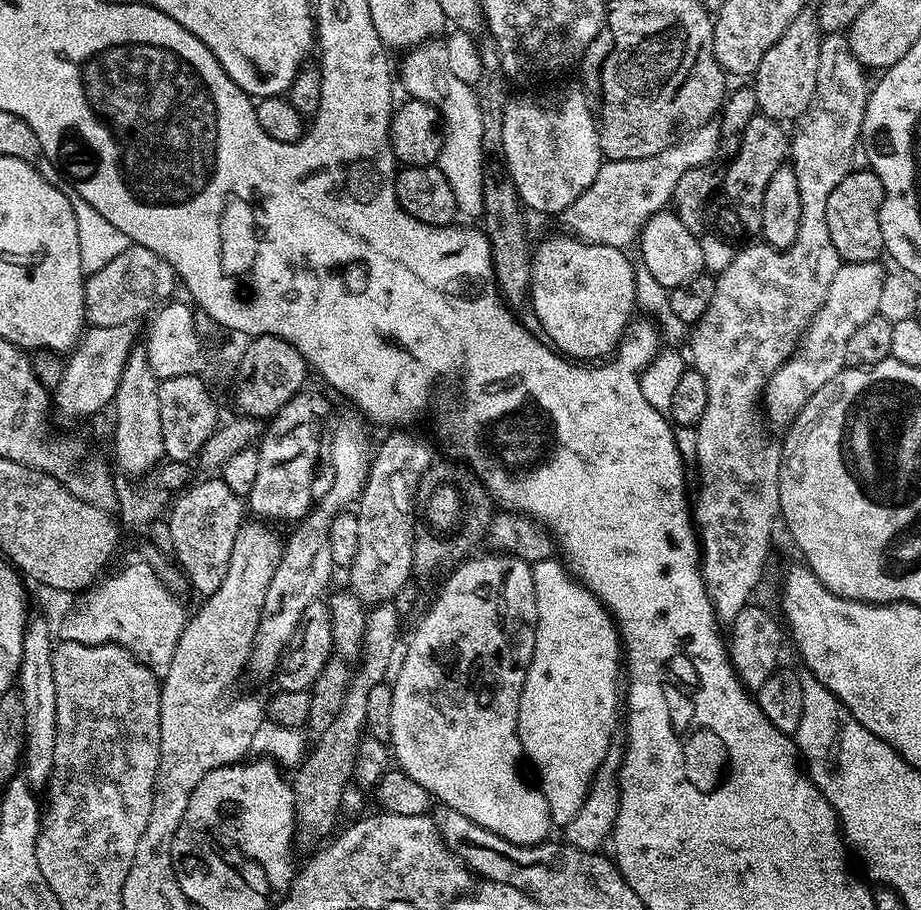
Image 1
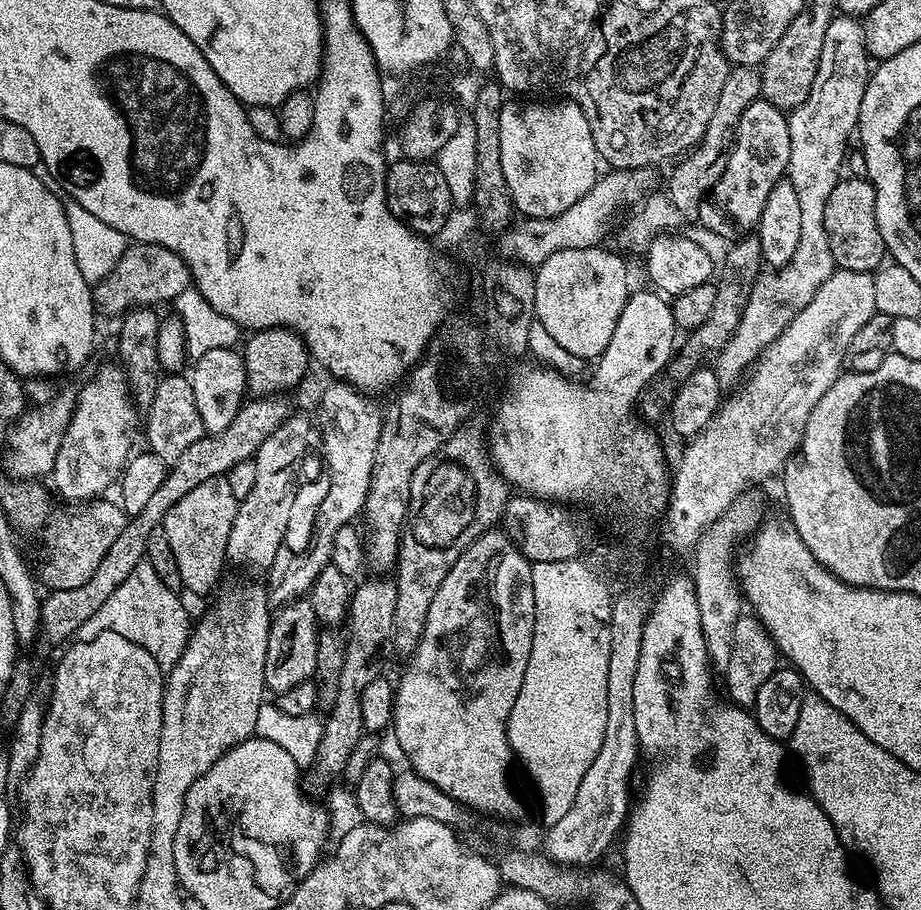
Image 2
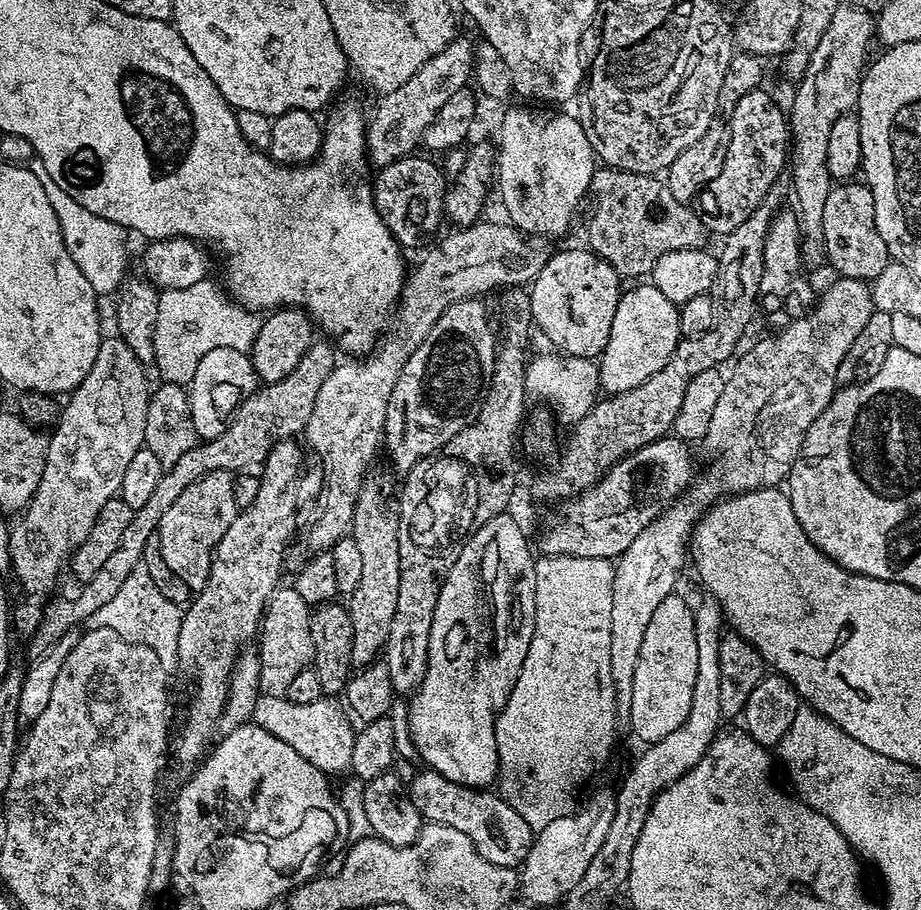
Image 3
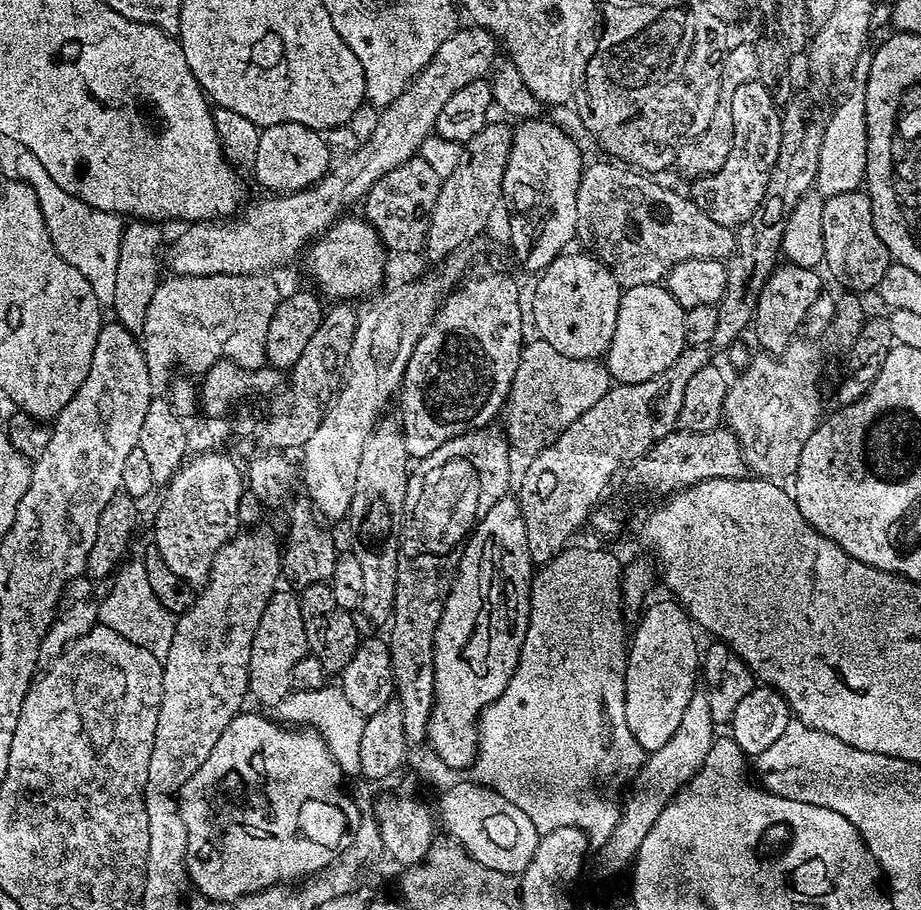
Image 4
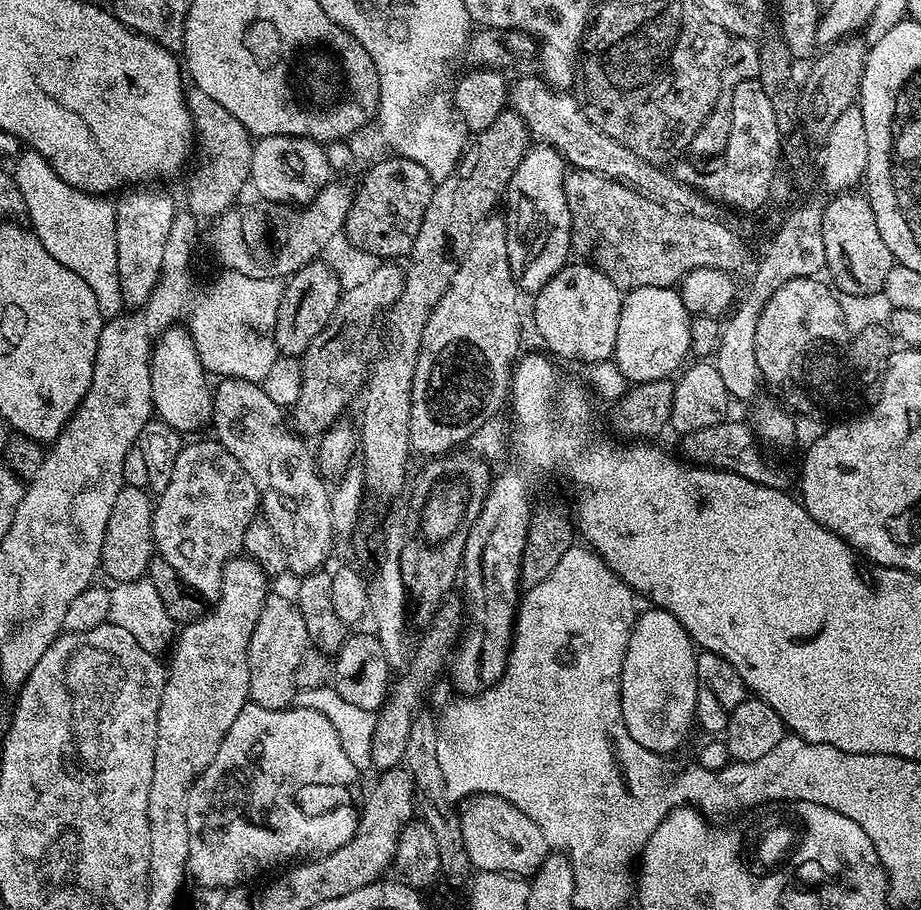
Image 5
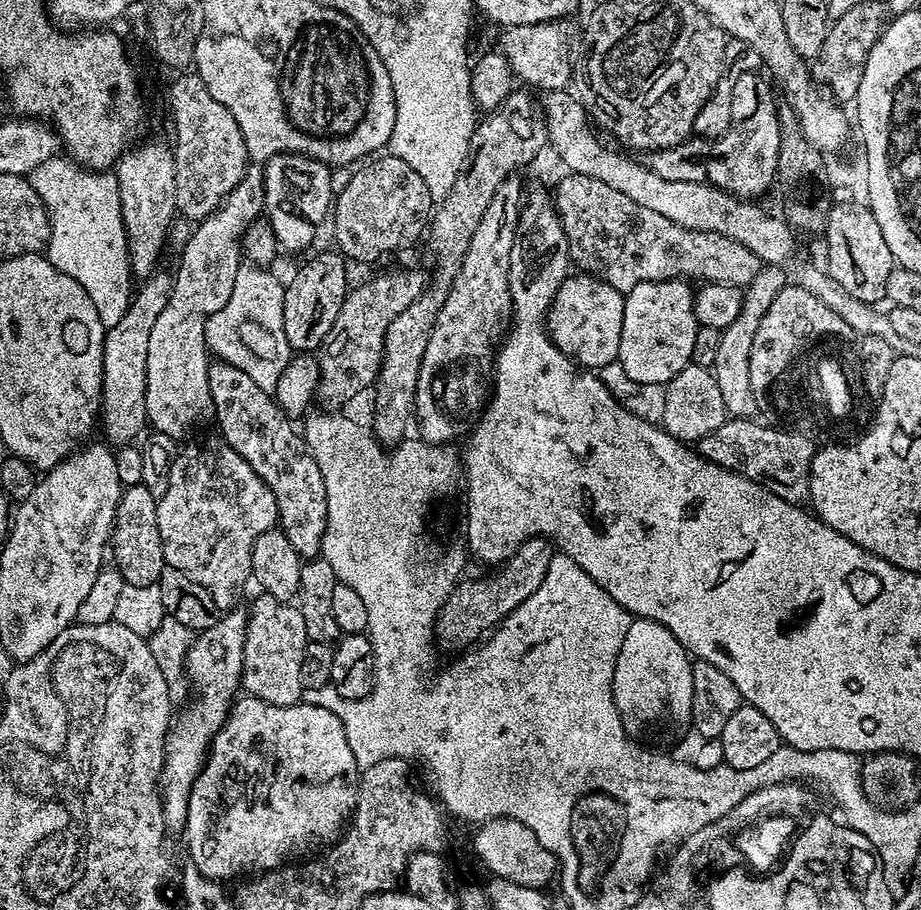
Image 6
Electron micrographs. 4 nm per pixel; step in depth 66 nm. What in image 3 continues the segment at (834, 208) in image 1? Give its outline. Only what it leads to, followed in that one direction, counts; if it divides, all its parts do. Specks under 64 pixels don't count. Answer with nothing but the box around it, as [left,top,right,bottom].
[822,182,890,282]

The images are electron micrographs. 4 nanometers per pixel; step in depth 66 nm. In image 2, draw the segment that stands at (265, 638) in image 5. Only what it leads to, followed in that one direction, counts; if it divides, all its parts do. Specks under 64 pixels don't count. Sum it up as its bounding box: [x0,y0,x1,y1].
[264,598,319,693]

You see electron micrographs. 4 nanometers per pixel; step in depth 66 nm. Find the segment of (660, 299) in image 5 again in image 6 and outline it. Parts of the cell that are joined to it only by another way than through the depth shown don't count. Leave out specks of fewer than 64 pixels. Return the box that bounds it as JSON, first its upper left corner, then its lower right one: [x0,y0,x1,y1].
[620,279,698,386]

